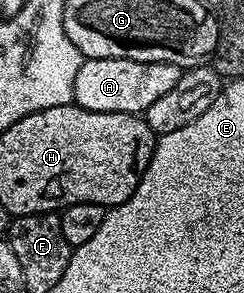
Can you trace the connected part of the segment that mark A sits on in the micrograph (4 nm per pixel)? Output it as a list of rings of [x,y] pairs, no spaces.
[[[89,57],[77,73],[74,104],[101,113],[143,115],[149,107],[153,107],[153,103],[157,103],[157,99],[161,99],[161,95],[166,95],[176,85],[183,72],[173,63]]]

